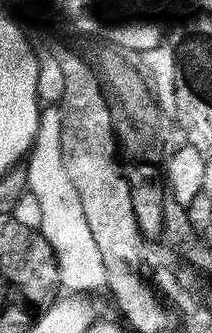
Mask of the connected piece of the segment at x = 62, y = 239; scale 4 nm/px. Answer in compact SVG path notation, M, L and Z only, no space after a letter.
M57 105L41 107L38 135L25 159L25 166L26 178L30 181L29 193L34 194L40 203L40 229L56 256L59 287L74 296L90 296L93 290L101 291L106 285L104 260L100 260L100 251L96 249L96 240L92 240L84 208L80 208L80 196L76 196L76 188L72 188L72 180L68 180L68 172L64 168L62 111Z

